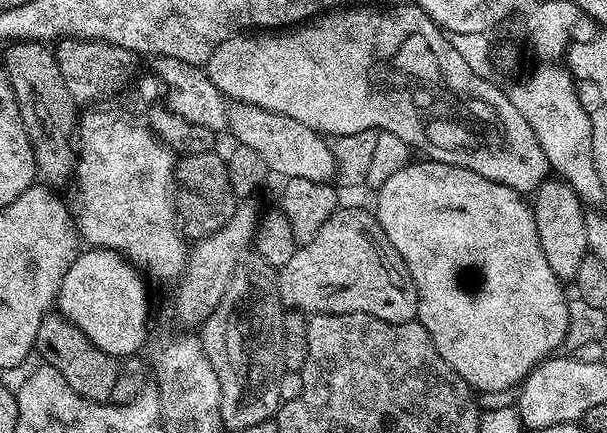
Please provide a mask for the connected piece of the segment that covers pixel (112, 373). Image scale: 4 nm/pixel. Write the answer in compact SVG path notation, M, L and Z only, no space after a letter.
M50 313L39 321L36 354L42 355L44 366L59 369L63 373L63 381L75 389L83 397L96 403L107 403L111 400L111 389L115 386L118 360L114 356L103 353L99 345L95 345L69 318L60 313Z

